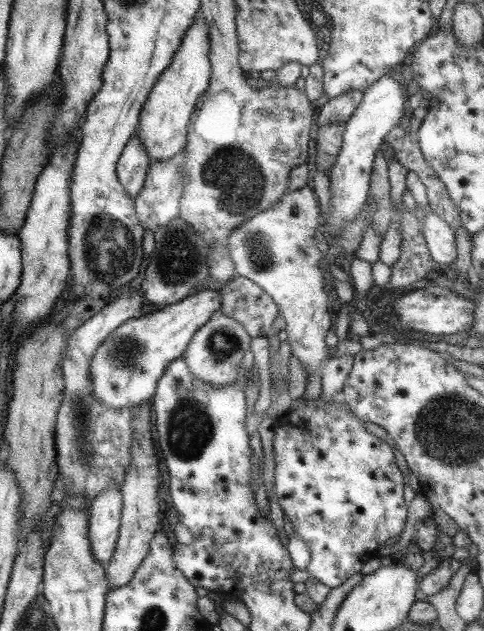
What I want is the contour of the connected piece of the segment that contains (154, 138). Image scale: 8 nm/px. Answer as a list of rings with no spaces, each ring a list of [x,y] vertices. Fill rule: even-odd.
[[[194,17],[175,51],[172,62],[157,78],[155,84],[152,84],[139,113],[138,125],[135,127],[134,136],[141,140],[141,146],[145,148],[150,163],[165,162],[173,154],[177,154],[177,150],[183,148],[191,113],[209,85],[209,28],[205,24],[205,18],[201,23],[197,23],[197,18]]]

